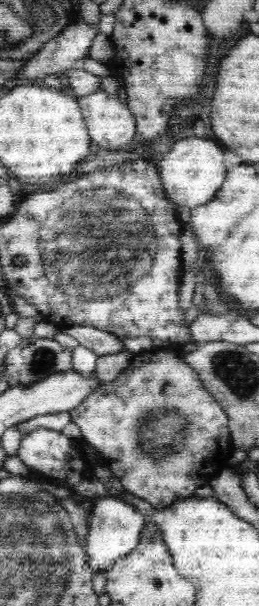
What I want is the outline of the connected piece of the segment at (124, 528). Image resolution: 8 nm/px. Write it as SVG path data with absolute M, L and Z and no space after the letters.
M111 496L98 497L94 503L92 511L88 517L88 536L86 556L88 557L88 566L92 573L106 572L119 557L129 555L131 551L139 545L141 531L147 523L147 515L139 512L138 509L125 503L125 501L113 498Z

